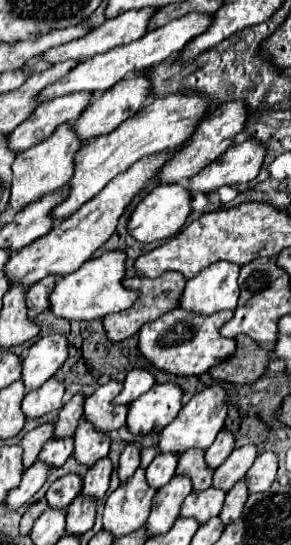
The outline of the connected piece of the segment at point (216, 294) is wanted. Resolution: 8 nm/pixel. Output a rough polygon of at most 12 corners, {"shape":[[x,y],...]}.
{"shape":[[217,262],[191,278],[181,308],[235,310],[239,266]]}

